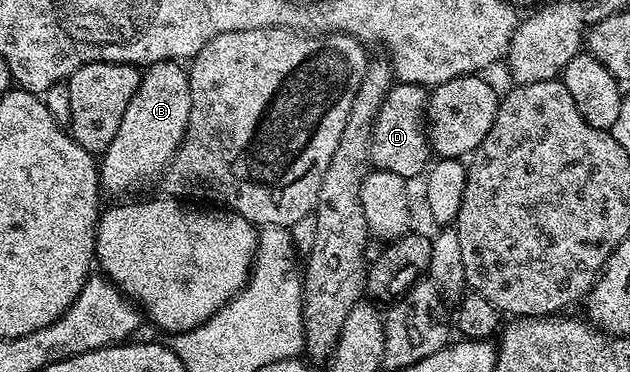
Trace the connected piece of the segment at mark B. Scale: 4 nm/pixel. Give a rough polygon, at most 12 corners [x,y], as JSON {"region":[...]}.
{"region":[[179,61],[154,62],[98,162],[136,196],[168,169],[188,127]]}

